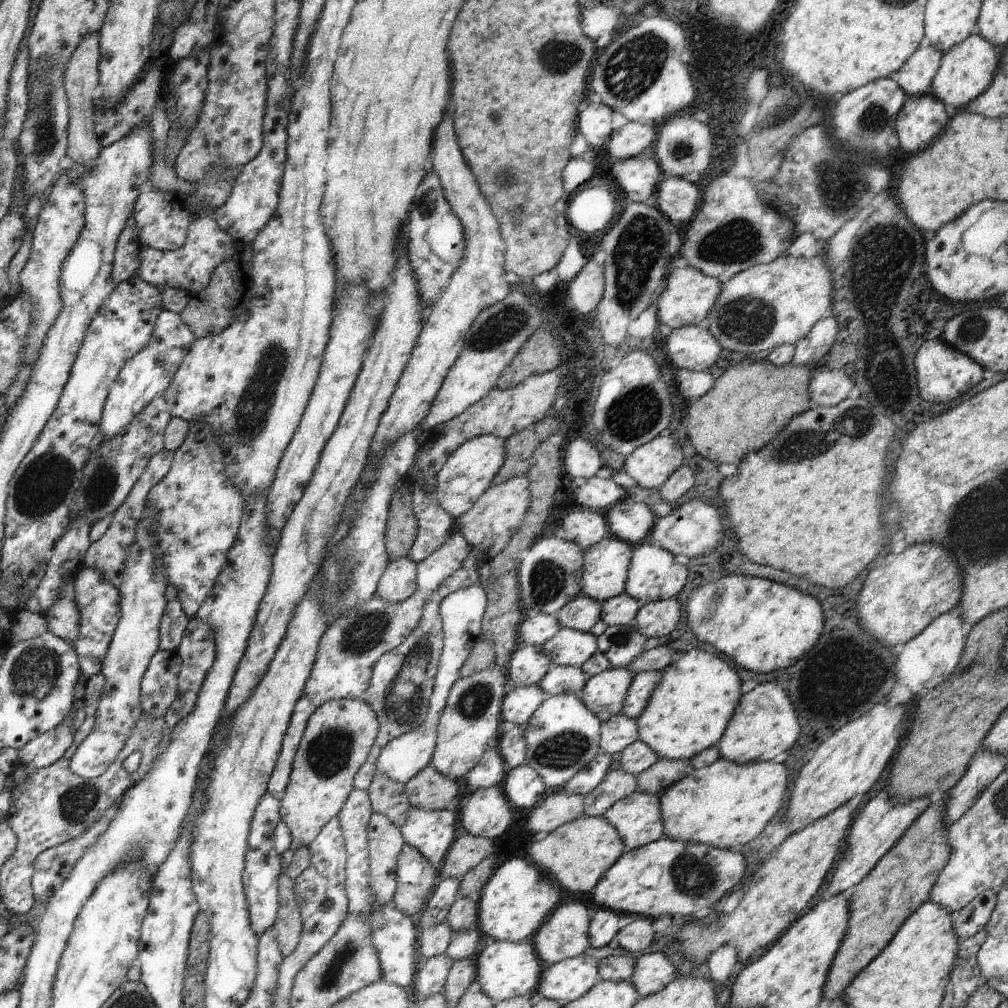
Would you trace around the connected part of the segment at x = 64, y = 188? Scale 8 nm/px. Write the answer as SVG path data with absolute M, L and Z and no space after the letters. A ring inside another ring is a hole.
M64 172L58 182L50 188L48 202L39 213L38 221L31 240L31 251L28 262L24 265L19 274L22 291L31 296L35 310L33 311L33 325L31 326L28 344L25 348L25 360L23 367L15 376L15 381L7 388L3 396L7 402L7 409L10 410L16 403L17 398L22 394L33 364L38 358L41 346L47 332L50 330L54 320L57 319L62 308L61 301L61 270L64 259L70 254L73 246L77 243L79 234L85 223L85 200L81 188L72 181L69 175Z

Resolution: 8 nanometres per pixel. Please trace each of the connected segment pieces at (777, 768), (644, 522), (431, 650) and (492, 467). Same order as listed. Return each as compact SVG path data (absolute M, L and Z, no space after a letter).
M720 757L704 768L694 769L660 795L664 834L675 841L745 849L782 808L786 790L788 774L784 764L760 761L739 765Z
M620 500L604 512L611 532L624 542L638 544L647 541L649 532L657 520L644 503Z
M458 569L429 597L424 605L422 618L418 626L396 648L385 652L374 663L373 675L368 688L364 692L363 701L375 712L379 722L379 731L374 741L374 748L370 749L366 762L355 774L353 786L367 791L371 785L370 778L377 771L376 758L382 747L401 734L420 726L426 720L428 699L433 691L435 676L438 670L439 658L443 647L443 624L439 615L439 606L449 594L471 587L479 582L475 571Z
M482 435L459 446L433 476L437 503L451 516L458 520L474 506L475 500L490 487L501 464L504 464L505 439L496 435Z

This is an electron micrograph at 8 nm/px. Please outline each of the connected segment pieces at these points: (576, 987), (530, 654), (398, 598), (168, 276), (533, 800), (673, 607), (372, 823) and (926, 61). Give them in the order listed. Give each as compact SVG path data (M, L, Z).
M582 953L580 956L564 959L556 964L548 965L546 969L543 969L535 992L540 992L544 996L544 999L566 1003L584 996L600 981L597 960Z
M518 642L505 672L510 686L527 687L537 685L552 666L543 645L525 645Z
M408 557L389 561L378 581L376 596L391 605L409 599L416 592L416 565Z
M213 216L198 217L190 223L184 244L175 251L164 252L146 246L140 247L140 277L155 287L174 287L194 296L208 286L214 269L218 268L223 260L234 255L233 243L234 240L216 224Z
M527 764L508 769L501 786L511 806L524 810L534 808L551 792L540 775Z
M675 597L650 601L642 605L628 626L632 626L647 639L668 636L682 618L682 606Z
M374 813L367 824L369 885L373 898L382 905L392 903L398 879L397 858L406 845L401 830L386 815Z
M932 45L919 46L906 59L906 62L889 77L898 84L907 96L931 93L931 84L940 66L942 55Z

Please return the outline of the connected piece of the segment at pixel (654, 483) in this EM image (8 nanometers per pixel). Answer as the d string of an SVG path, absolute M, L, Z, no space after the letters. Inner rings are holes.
M672 433L658 435L654 440L639 446L627 456L622 471L636 480L643 489L662 486L686 459Z

